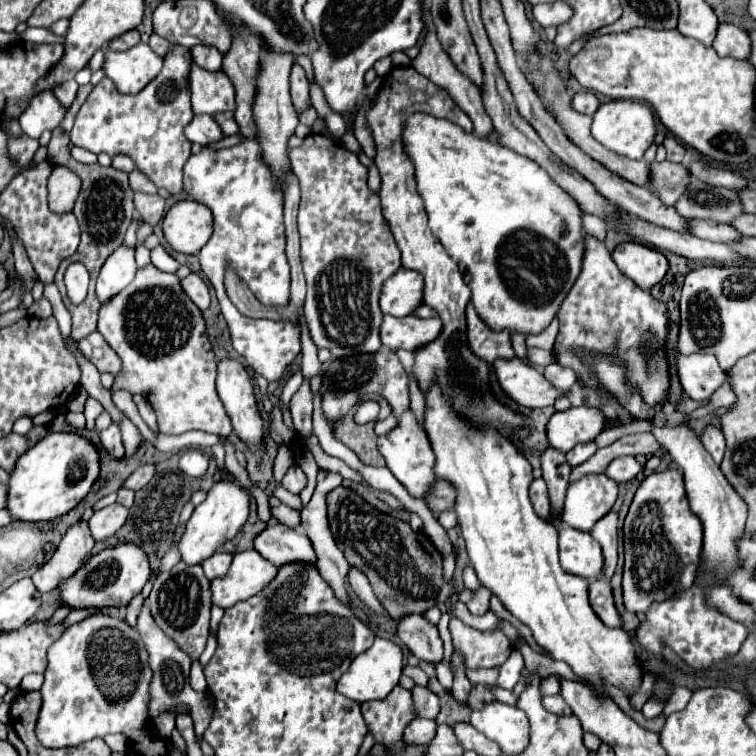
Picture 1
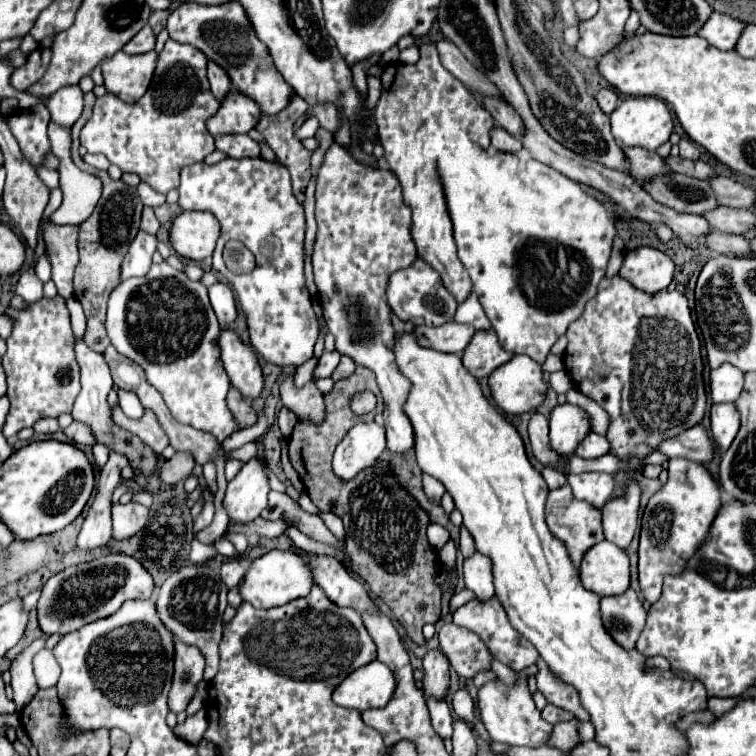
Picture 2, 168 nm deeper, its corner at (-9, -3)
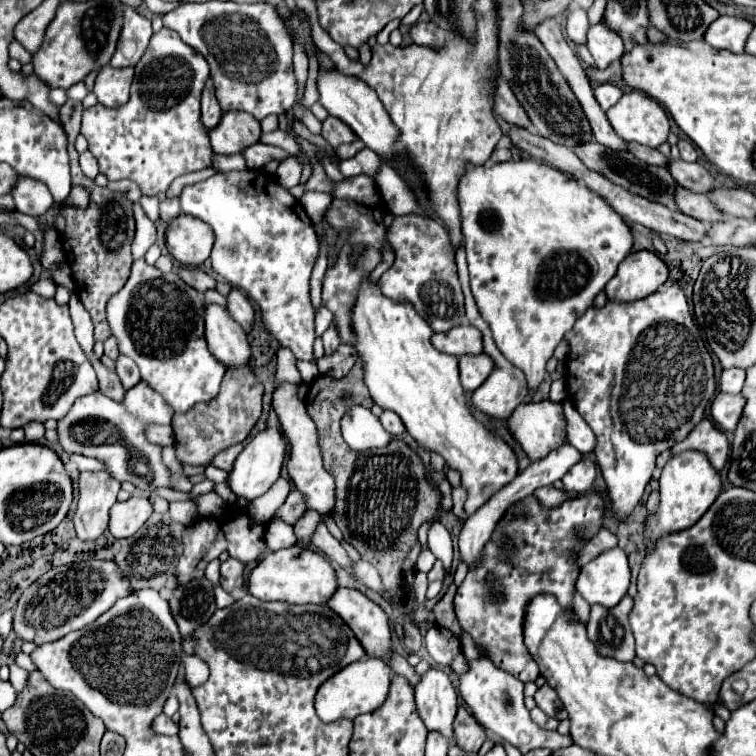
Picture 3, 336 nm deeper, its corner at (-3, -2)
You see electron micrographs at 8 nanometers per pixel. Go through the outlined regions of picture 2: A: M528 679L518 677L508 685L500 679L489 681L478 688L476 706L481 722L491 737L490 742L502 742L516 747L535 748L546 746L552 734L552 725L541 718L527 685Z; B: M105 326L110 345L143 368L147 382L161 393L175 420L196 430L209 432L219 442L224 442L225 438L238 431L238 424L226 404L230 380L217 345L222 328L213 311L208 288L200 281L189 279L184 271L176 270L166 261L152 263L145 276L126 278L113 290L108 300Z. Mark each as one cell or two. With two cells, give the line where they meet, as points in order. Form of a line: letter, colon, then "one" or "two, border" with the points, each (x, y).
A: one
B: one

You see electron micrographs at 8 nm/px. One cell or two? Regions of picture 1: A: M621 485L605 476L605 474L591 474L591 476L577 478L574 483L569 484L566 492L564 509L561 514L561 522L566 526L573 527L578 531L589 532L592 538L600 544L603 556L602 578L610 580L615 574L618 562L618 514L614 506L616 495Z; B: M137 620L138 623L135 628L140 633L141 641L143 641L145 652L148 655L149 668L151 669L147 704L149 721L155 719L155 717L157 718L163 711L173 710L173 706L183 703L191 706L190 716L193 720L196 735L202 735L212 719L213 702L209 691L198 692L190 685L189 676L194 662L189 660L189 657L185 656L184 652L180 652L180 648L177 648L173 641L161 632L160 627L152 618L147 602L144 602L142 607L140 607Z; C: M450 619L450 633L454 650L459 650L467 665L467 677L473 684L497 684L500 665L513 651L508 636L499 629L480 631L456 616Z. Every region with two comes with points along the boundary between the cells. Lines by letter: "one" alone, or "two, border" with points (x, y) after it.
A: two, border (614, 509), (601, 519), (588, 531)
B: one
C: two, border (499, 666), (483, 667), (467, 669)

